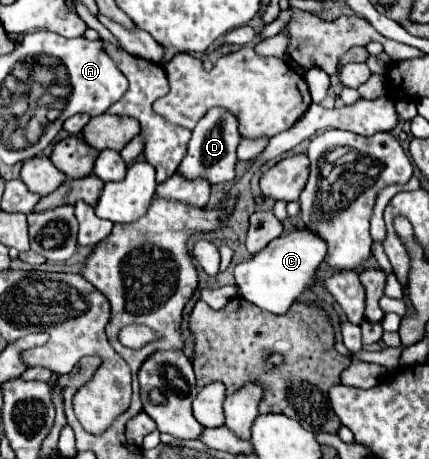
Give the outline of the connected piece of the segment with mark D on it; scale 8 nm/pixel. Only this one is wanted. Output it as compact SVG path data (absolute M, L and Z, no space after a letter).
M213 108L209 110L199 124L193 130L193 138L189 140L189 148L187 154L183 158L183 162L179 164L177 174L181 174L187 180L195 180L195 178L203 178L209 184L219 184L219 182L227 182L233 180L235 176L235 164L237 164L237 144L241 142L241 136L237 132L237 118L223 110L223 108Z

